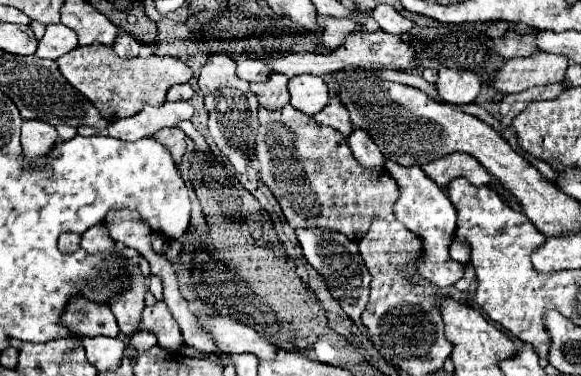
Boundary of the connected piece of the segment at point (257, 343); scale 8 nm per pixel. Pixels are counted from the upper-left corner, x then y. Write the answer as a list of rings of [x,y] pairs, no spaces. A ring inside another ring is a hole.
[[[204,314],[198,322],[212,334],[222,354],[254,354],[260,360],[274,360],[276,346],[260,338],[256,330],[226,316]]]

